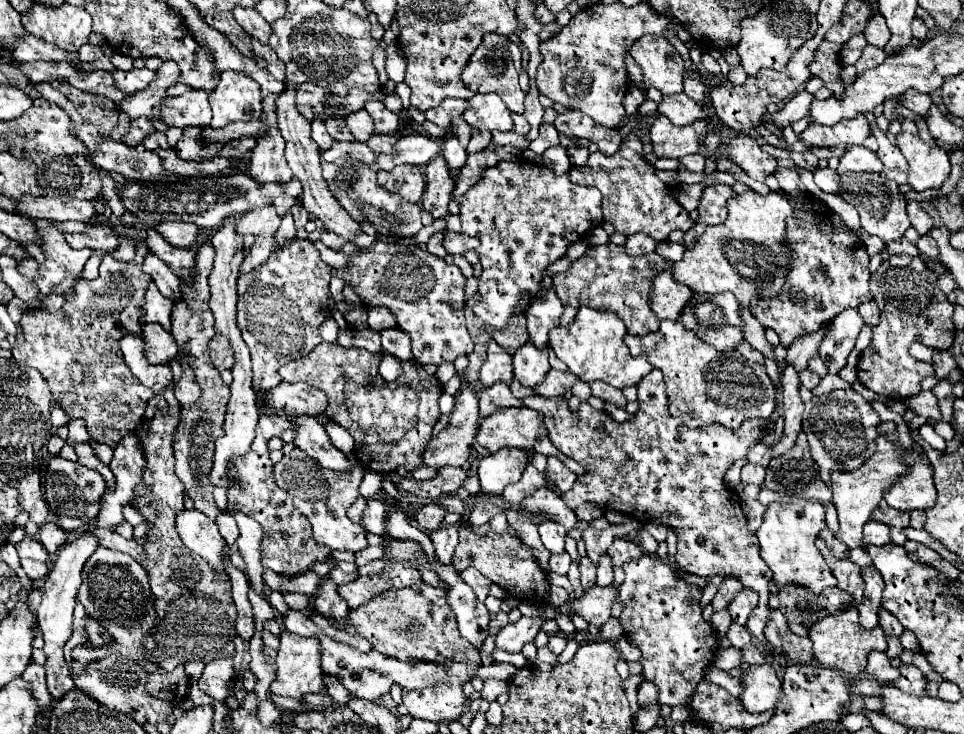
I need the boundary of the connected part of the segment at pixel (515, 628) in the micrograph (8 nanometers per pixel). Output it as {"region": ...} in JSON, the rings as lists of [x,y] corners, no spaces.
{"region":[[[546,605],[546,607],[540,607],[540,615],[538,617],[522,617],[518,623],[508,623],[506,627],[502,627],[496,635],[496,647],[506,651],[506,653],[520,653],[520,649],[534,641],[540,625],[544,619],[554,619],[556,611],[552,609],[552,605]]]}

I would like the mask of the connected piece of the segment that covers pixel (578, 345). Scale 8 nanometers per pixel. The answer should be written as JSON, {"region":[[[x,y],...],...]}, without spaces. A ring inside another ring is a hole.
{"region":[[[580,305],[578,315],[570,325],[558,325],[550,331],[550,347],[554,349],[558,359],[562,359],[568,369],[582,381],[590,383],[594,379],[600,379],[622,389],[626,385],[636,385],[644,375],[648,375],[648,371],[652,371],[652,365],[648,363],[648,359],[644,359],[644,355],[630,355],[628,347],[622,341],[624,335],[626,327],[618,315]]]}

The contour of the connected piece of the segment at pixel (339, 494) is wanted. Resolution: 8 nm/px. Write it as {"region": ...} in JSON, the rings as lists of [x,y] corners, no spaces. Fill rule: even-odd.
{"region":[[[294,447],[290,455],[286,455],[276,467],[274,467],[274,481],[280,489],[288,491],[292,495],[294,507],[302,513],[308,515],[308,521],[312,525],[312,539],[320,545],[326,545],[330,551],[360,551],[364,549],[366,535],[364,529],[354,525],[346,511],[348,507],[358,499],[358,485],[364,477],[364,469],[356,469],[350,475],[340,475],[334,471],[328,471],[320,467],[316,461],[308,459],[308,455],[300,449]]]}

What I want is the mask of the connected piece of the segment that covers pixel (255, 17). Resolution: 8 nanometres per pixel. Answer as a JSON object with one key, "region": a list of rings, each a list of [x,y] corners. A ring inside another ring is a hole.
{"region":[[[236,7],[234,9],[234,19],[238,21],[238,25],[250,33],[252,37],[256,37],[262,45],[268,43],[270,39],[270,23],[256,11],[256,9],[246,9],[246,7]]]}

